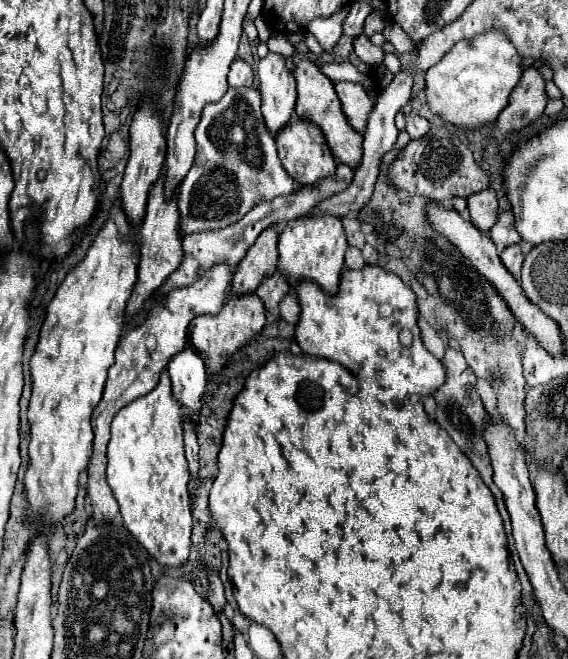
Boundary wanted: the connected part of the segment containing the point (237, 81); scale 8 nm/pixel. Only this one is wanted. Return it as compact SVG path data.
M234 59L228 71L228 87L252 87L252 83L254 83L252 67L242 59Z

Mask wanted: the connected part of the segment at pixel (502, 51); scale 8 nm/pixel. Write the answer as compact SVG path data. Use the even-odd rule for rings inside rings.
M498 29L458 41L426 71L426 103L436 117L462 131L474 131L494 123L498 113L508 105L508 97L522 77L520 61L516 47Z

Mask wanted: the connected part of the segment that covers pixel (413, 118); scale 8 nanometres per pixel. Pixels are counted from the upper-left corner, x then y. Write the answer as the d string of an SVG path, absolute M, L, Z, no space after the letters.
M406 113L406 131L410 135L410 139L420 139L422 135L428 133L430 125L426 119L422 119L418 113Z

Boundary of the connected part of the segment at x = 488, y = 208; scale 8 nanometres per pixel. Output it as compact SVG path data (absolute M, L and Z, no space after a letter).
M486 189L486 191L470 195L466 201L468 201L468 211L470 211L470 221L480 231L490 231L490 227L498 219L498 197L496 197L496 191L494 189Z

